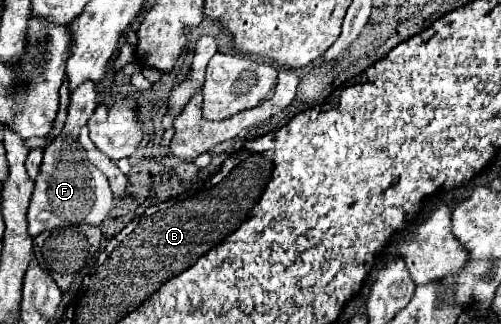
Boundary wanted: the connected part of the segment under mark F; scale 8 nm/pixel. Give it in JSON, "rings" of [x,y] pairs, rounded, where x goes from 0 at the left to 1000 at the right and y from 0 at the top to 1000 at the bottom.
{"rings":[[[166,256],[142,293],[138,355],[122,410],[90,454],[90,485],[82,503],[82,528],[70,552],[70,583],[62,602],[62,633],[54,651],[58,725],[82,725],[86,713],[102,713],[126,694],[198,694],[226,639],[226,596],[218,583],[214,546],[178,503],[170,460],[162,454],[154,417],[162,392],[174,386],[178,361],[194,336],[194,299],[186,256]]]}

